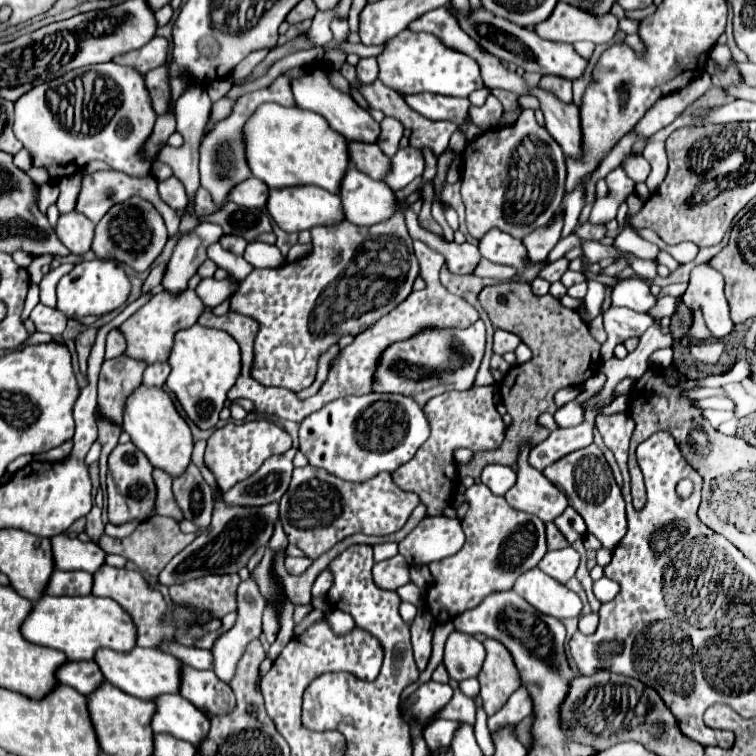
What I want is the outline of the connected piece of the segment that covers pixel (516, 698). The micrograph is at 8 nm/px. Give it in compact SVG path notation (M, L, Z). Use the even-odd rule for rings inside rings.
M520 687L518 691L512 693L512 697L508 699L508 703L492 717L488 717L488 729L490 733L498 733L504 727L512 727L516 723L520 723L524 717L532 715L534 711L534 701L528 693L526 687Z

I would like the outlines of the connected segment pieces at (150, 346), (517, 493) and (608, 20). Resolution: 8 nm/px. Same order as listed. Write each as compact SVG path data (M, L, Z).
M186 289L182 293L162 291L162 293L154 295L144 307L140 307L130 319L126 319L120 325L120 333L126 339L124 355L130 359L136 359L136 361L144 361L146 365L168 361L168 355L172 351L174 333L180 329L192 327L198 321L200 311L204 311L204 303L192 289Z
M523 445L520 448L518 481L504 497L514 509L532 513L540 517L544 523L548 523L554 521L556 515L564 513L564 509L568 507L568 499L538 469L526 465L530 450L530 445Z
M558 3L552 15L538 23L534 31L548 41L610 43L618 31L618 19L612 13L604 15L604 19L596 19L576 7L568 7L568 3Z

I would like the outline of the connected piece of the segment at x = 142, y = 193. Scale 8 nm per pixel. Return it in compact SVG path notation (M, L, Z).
M82 169L82 171L80 171L80 177L82 177L82 189L80 189L80 195L78 195L78 201L76 201L76 211L82 213L82 215L86 215L92 223L98 223L98 221L106 215L106 211L108 211L112 205L122 203L122 201L126 201L126 199L130 199L130 197L142 197L142 199L150 201L150 203L160 211L160 215L162 215L164 221L166 221L168 233L170 233L170 235L178 233L180 219L178 219L178 215L174 213L174 209L170 209L170 207L160 199L158 189L156 189L156 179L154 179L152 175L148 175L148 177L130 177L130 175L126 175L126 173L122 173L122 171L116 171L116 169L96 171L96 173L88 175L86 169Z

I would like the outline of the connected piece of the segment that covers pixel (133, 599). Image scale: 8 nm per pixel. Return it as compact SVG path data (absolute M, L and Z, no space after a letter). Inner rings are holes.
M104 565L94 575L92 595L116 599L132 615L132 619L136 619L136 627L138 627L138 635L140 635L138 647L160 649L162 643L176 641L180 633L188 633L194 625L204 625L204 623L208 623L208 621L214 619L210 611L196 613L196 611L192 611L184 603L172 603L172 605L168 605L166 599L164 599L164 595L158 589L152 589L148 585L148 581L140 575L140 571L116 569L116 567L110 567L110 565Z

